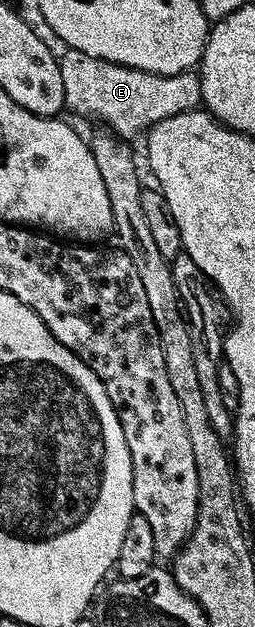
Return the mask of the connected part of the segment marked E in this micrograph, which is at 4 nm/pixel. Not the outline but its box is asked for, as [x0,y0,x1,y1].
[58,47,202,137]

